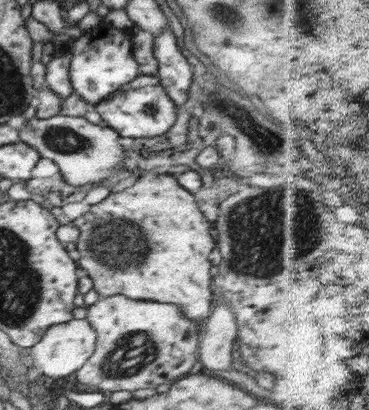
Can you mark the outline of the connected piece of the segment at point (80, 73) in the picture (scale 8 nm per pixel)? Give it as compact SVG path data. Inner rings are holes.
M103 21L75 40L69 65L70 82L74 92L78 93L92 109L141 73L134 59L131 37L129 30L120 30Z

